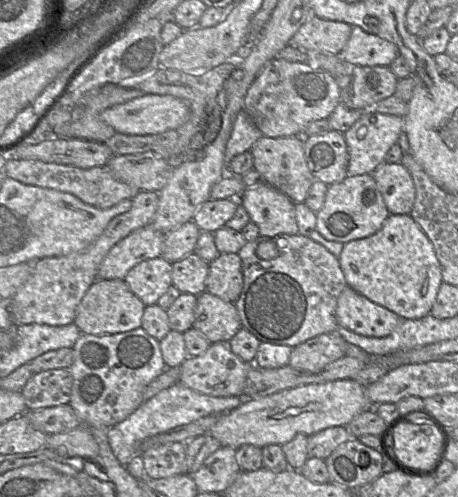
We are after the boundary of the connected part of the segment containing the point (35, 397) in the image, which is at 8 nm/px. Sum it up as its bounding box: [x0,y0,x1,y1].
[21,368,73,410]

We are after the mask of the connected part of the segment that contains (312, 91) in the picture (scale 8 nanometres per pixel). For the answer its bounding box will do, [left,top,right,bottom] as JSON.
[244,59,340,138]

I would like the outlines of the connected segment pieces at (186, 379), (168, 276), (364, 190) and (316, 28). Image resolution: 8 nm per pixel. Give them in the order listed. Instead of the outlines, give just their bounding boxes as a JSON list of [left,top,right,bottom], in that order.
[[179,343,254,397],[124,257,172,306],[316,174,390,244],[289,14,352,55]]

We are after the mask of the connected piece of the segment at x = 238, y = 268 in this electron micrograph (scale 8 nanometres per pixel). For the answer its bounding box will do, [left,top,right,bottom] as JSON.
[206,253,243,303]

